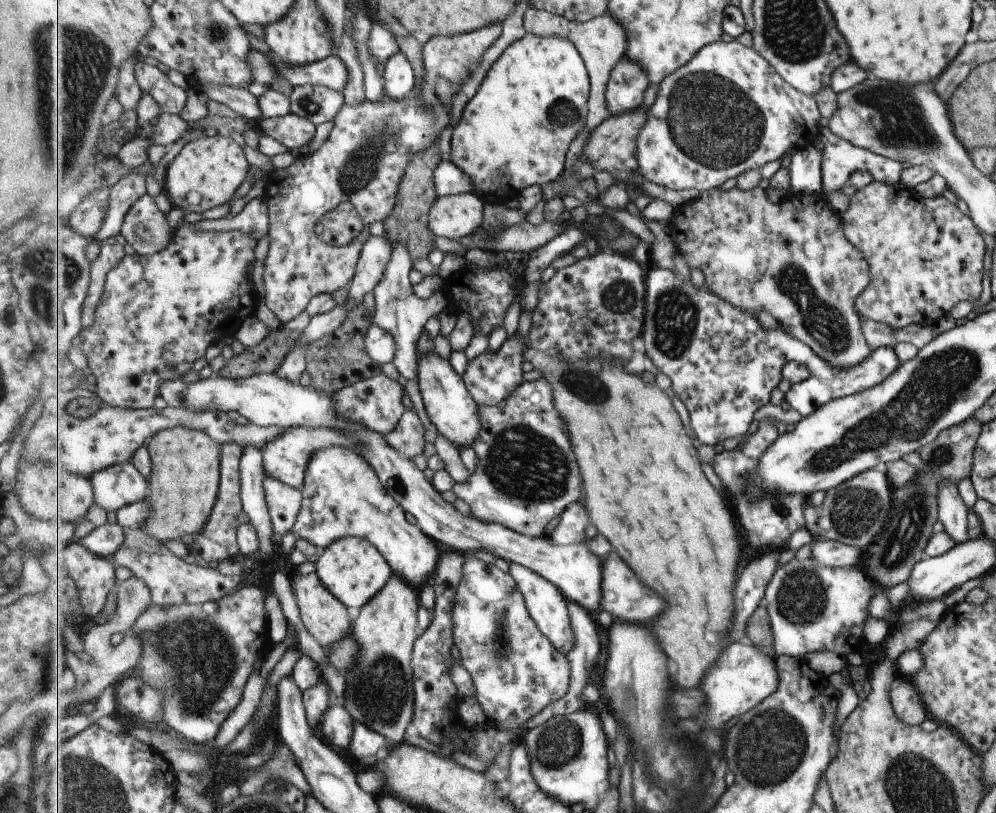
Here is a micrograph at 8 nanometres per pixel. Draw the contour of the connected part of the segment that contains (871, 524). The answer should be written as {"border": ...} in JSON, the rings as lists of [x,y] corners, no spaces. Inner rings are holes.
{"border":[[[881,468],[861,472],[851,479],[839,484],[835,489],[827,491],[823,502],[815,508],[817,522],[813,530],[814,537],[853,546],[857,549],[871,544],[871,538],[877,530],[881,530],[888,518],[890,508],[889,482]]]}

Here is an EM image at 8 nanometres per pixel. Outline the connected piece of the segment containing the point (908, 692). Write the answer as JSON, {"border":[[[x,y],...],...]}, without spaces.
{"border":[[[895,676],[888,691],[891,709],[902,724],[916,727],[927,718],[921,698],[903,676]]]}

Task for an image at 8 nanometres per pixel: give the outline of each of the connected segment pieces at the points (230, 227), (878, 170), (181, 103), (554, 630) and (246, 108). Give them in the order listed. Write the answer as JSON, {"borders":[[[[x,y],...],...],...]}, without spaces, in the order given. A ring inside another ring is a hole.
{"borders":[[[[264,196],[248,201],[238,215],[224,220],[201,220],[199,229],[207,231],[240,231],[257,241],[265,238],[270,230],[270,211]]],[[[827,127],[819,130],[819,142],[823,144],[820,159],[820,194],[839,191],[847,184],[848,179],[858,171],[867,172],[871,176],[872,181],[885,185],[893,185],[899,182],[898,177],[903,169],[896,161],[874,154],[869,150],[852,146],[849,142],[831,134]]],[[[139,56],[136,62],[136,78],[143,92],[147,92],[163,113],[179,115],[187,104],[187,92],[169,81],[167,73],[157,66],[145,64]]],[[[511,563],[510,574],[515,578],[518,588],[526,600],[526,608],[530,610],[531,617],[538,628],[546,634],[547,638],[565,655],[569,655],[576,644],[574,625],[571,621],[569,602],[563,596],[562,590],[549,580],[539,576],[529,568],[518,563]]],[[[194,83],[193,85],[204,93],[208,99],[225,105],[240,117],[257,122],[262,118],[257,98],[250,95],[247,89],[211,83]]]]}

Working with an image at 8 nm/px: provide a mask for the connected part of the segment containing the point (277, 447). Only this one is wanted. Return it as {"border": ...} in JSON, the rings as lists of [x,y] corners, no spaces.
{"border":[[[289,428],[285,433],[277,436],[263,448],[264,474],[267,477],[273,477],[276,480],[282,481],[285,485],[290,485],[292,488],[301,491],[305,487],[306,472],[309,470],[310,461],[314,453],[332,445],[346,447],[347,449],[360,452],[358,450],[358,441],[355,441],[350,434],[339,433],[338,429]]]}

